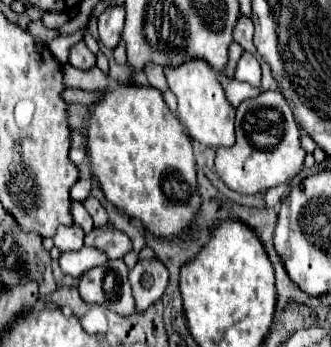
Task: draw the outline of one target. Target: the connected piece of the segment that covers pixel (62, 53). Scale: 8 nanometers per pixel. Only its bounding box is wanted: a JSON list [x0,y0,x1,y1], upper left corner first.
[48,17,90,66]

